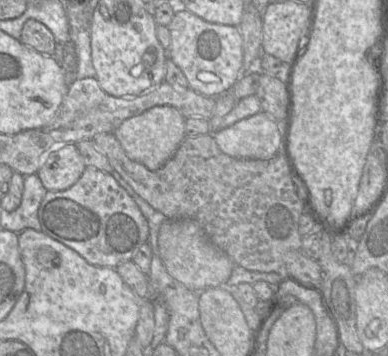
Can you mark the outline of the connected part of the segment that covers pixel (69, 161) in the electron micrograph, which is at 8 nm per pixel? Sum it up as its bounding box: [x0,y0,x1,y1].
[36,144,85,191]

